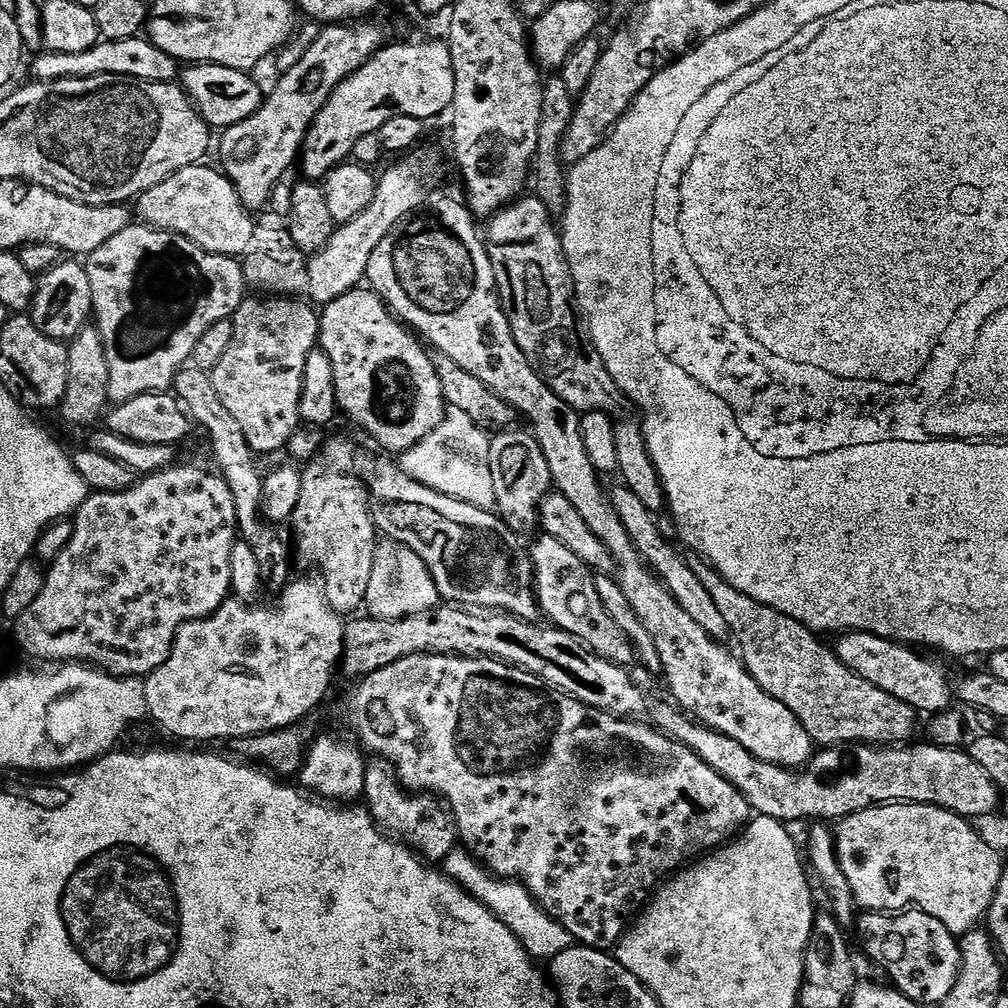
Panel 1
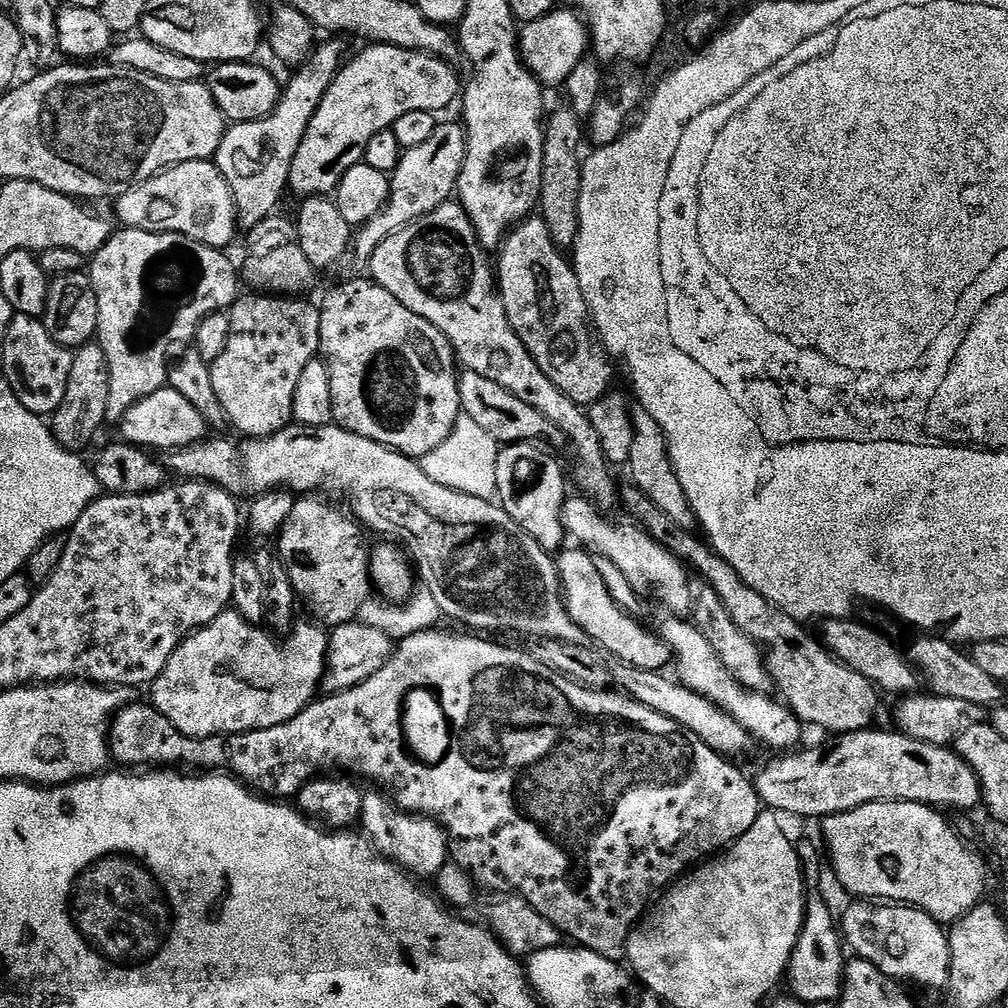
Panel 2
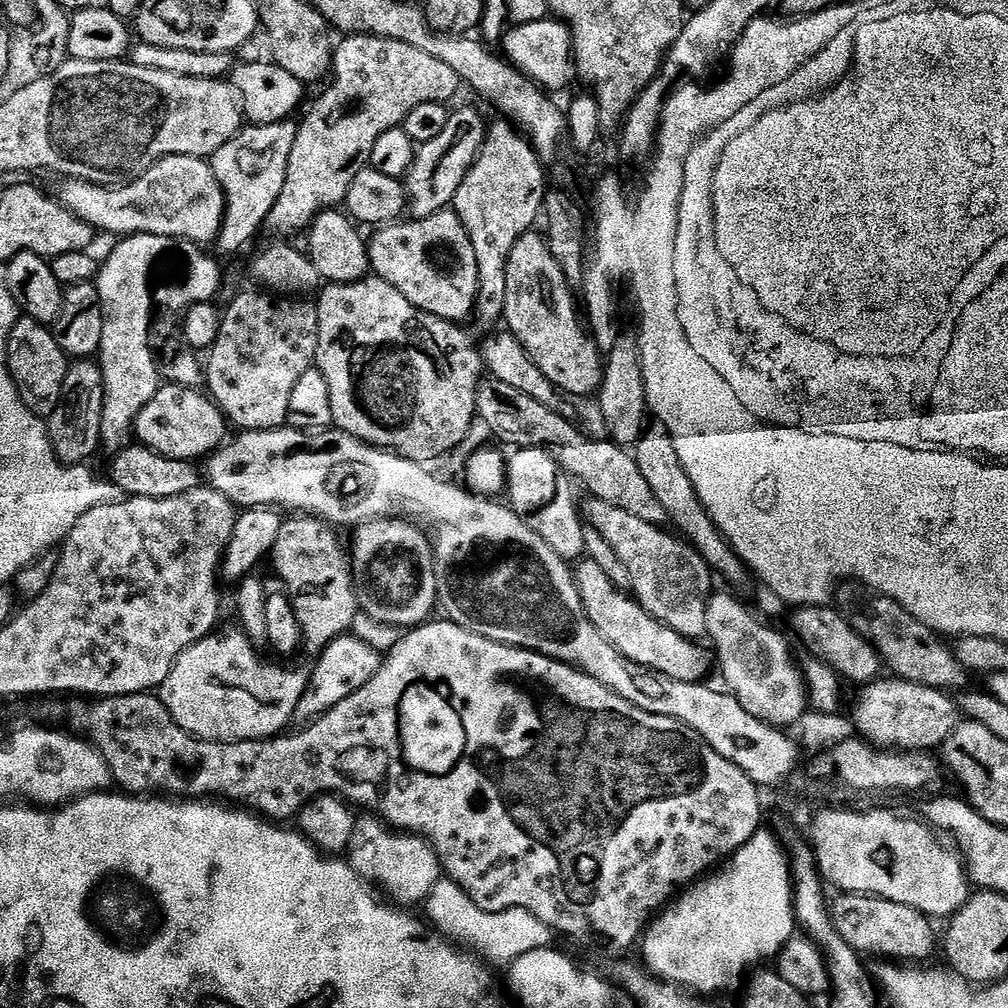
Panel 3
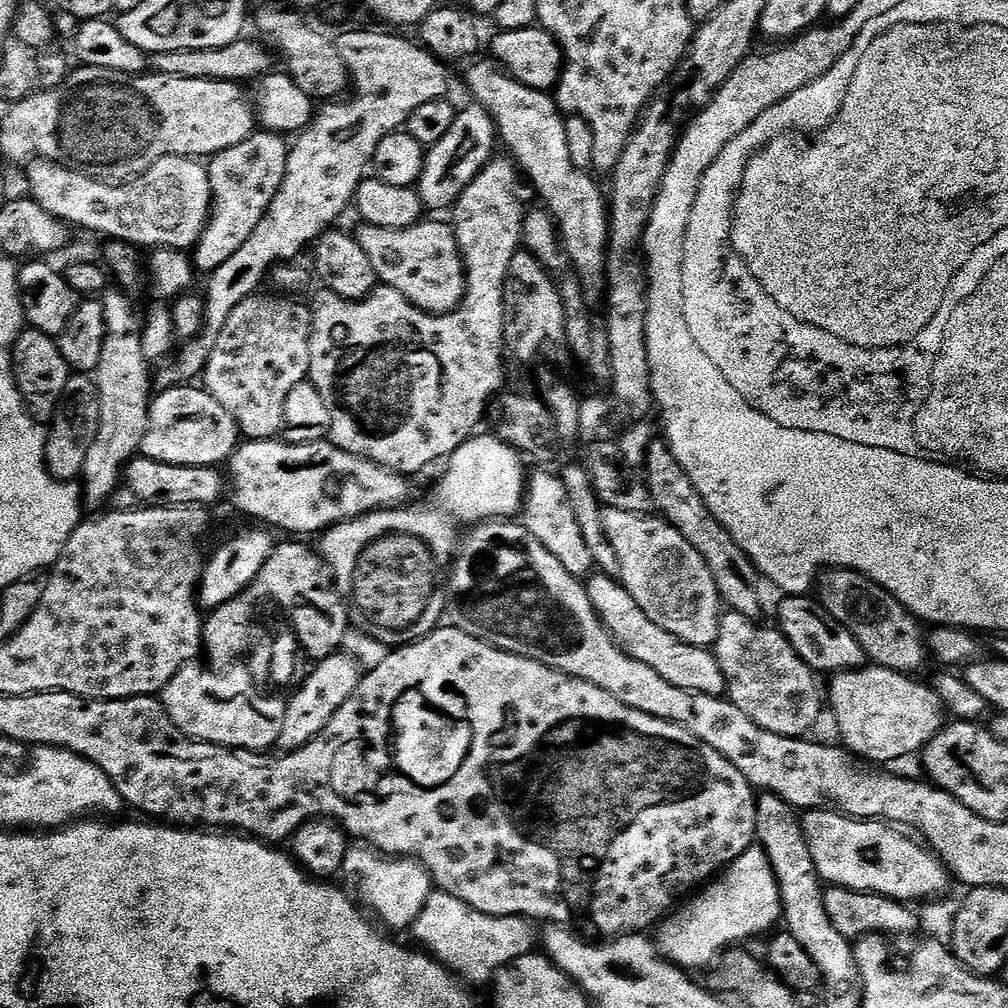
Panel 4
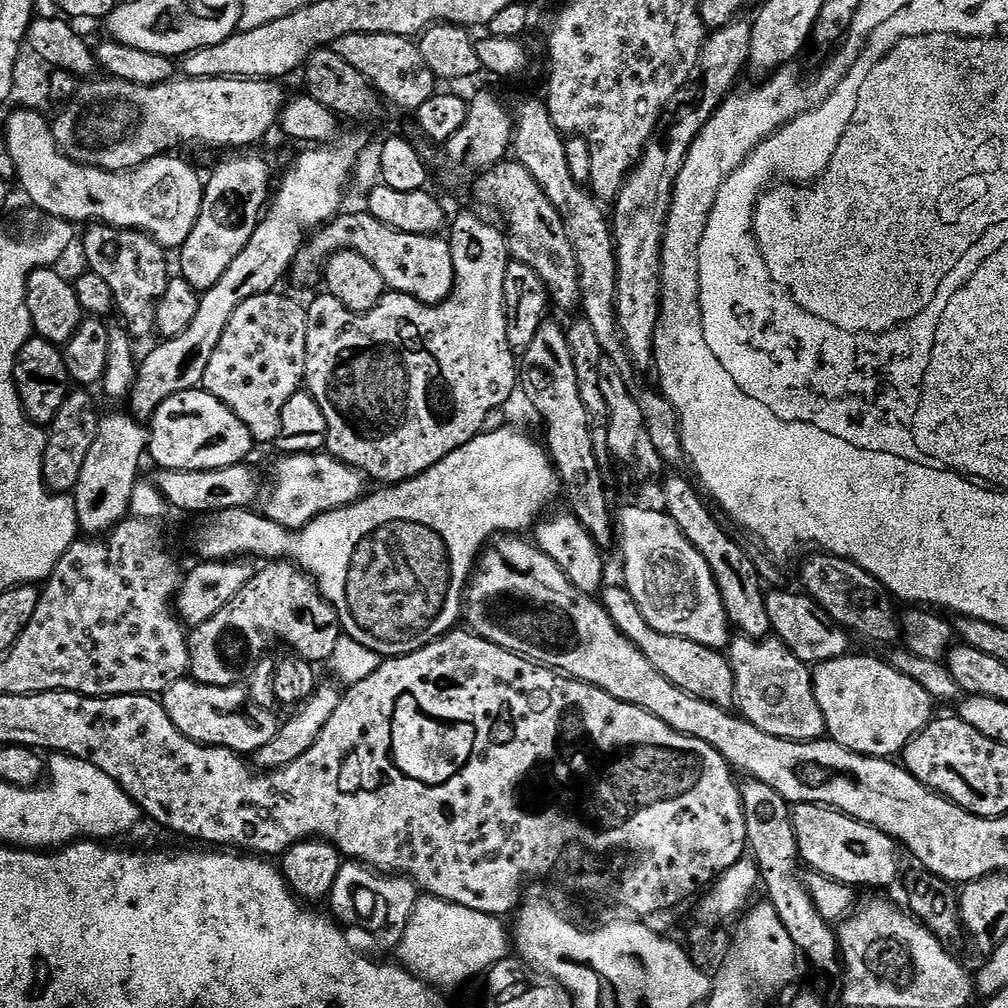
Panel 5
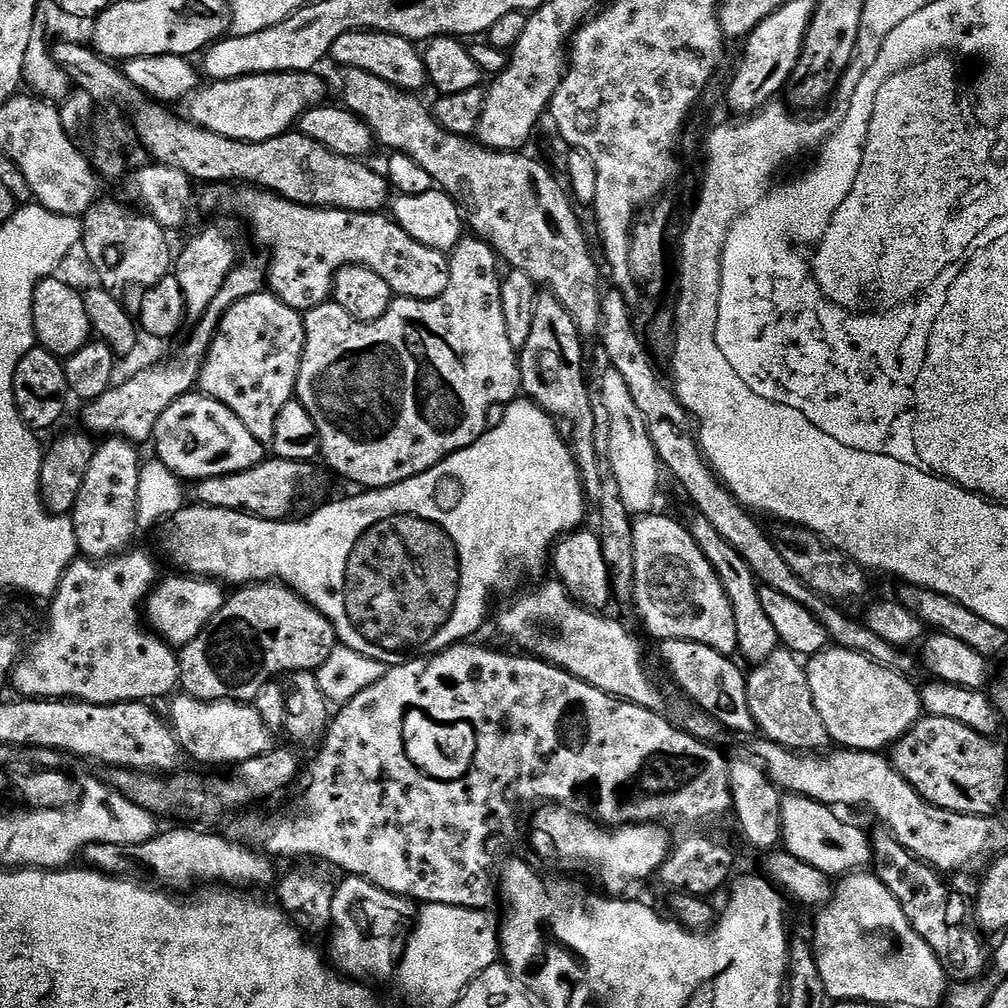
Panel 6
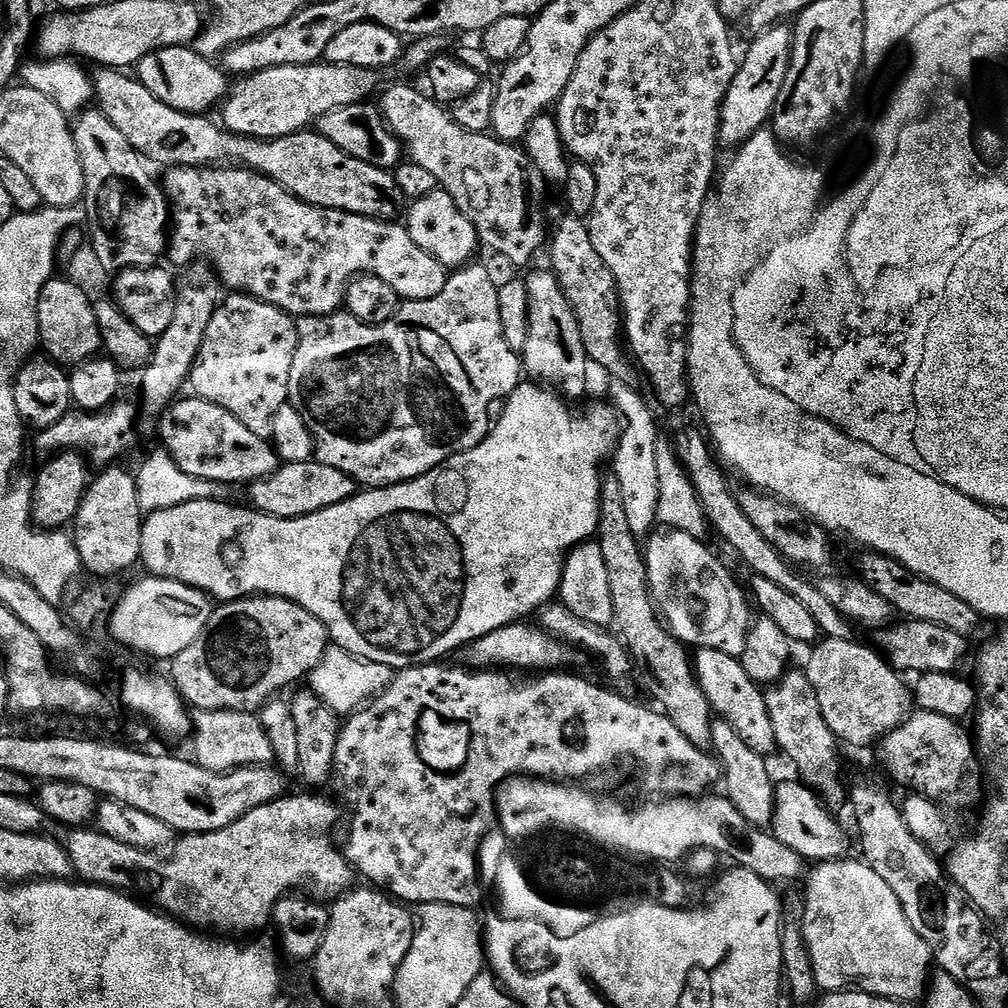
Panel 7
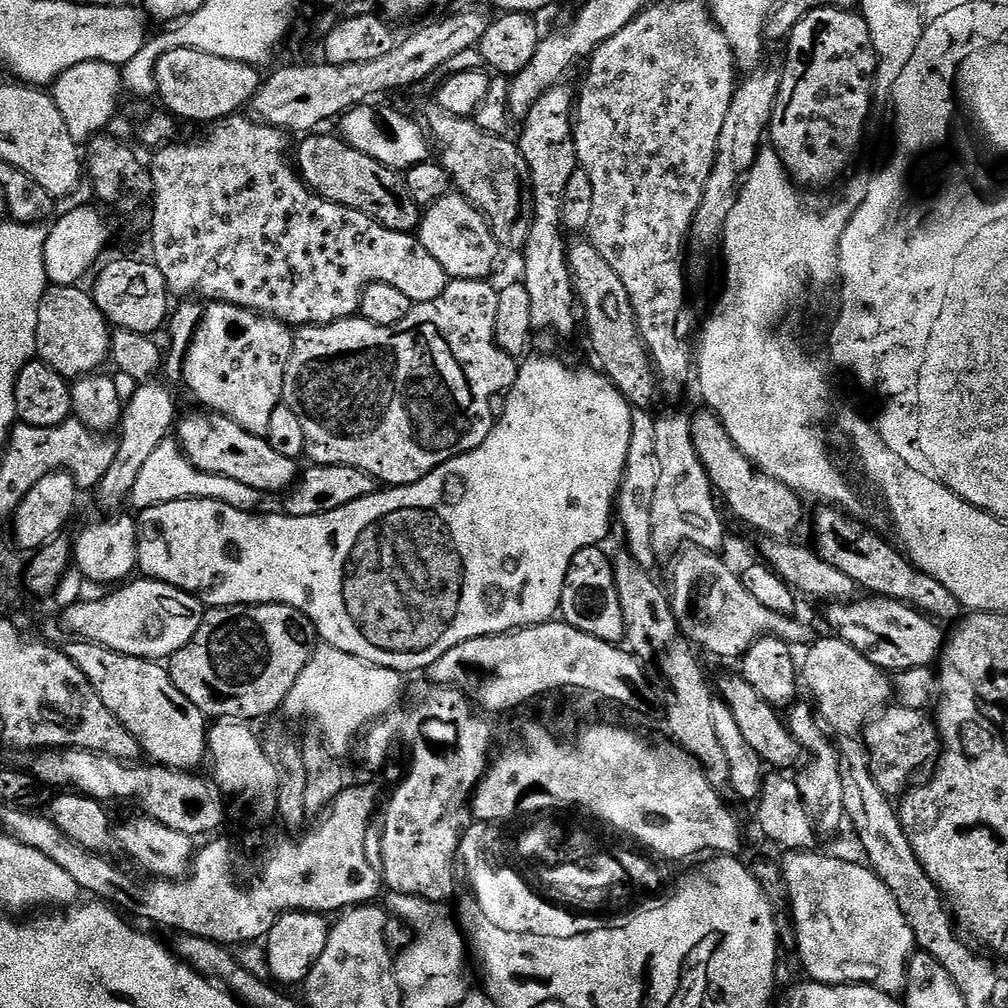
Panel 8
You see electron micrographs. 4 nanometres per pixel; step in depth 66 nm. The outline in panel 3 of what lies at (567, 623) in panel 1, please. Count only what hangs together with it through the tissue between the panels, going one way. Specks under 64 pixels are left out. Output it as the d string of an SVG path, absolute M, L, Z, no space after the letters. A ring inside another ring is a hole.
M581 559L575 565L574 575L580 591L580 601L584 604L590 622L594 622L598 634L602 634L602 638L606 638L606 642L610 642L610 646L617 648L627 660L651 668L654 672L661 672L663 676L669 676L671 680L678 682L698 684L705 679L708 660L710 664L709 653L704 653L697 641L690 640L660 620L655 620L627 591L616 588L614 582L610 582L610 577L598 567L598 562Z

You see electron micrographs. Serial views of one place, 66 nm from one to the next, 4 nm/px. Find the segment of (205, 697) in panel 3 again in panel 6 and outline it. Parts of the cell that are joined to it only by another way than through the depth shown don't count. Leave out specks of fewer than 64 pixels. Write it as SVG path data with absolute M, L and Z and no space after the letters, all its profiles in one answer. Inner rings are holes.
M187 694L177 695L176 698L172 704L170 723L180 749L187 757L193 756L200 764L235 766L272 751L273 729L262 722L258 710L251 703L238 700L196 700Z

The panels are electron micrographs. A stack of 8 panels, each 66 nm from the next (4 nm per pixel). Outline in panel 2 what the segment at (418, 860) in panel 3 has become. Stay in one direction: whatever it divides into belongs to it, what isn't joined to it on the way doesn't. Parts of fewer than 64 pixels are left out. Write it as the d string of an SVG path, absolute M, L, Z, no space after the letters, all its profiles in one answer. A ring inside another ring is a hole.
M383 791L364 792L359 823L364 824L363 835L386 860L400 865L405 872L417 877L435 878L450 863L448 831L431 816L404 812L396 807Z

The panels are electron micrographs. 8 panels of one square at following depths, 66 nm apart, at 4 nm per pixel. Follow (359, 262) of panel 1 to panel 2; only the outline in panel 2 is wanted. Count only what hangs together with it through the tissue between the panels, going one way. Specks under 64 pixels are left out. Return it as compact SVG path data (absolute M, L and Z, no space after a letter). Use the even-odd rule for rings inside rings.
M441 123L436 133L428 141L417 148L407 149L400 157L400 163L390 173L390 191L384 211L370 218L365 224L359 225L354 236L354 256L364 262L371 261L374 250L390 234L402 231L403 228L423 221L440 204L449 203L455 193L456 183L462 170L464 155L468 149L468 137L463 123Z

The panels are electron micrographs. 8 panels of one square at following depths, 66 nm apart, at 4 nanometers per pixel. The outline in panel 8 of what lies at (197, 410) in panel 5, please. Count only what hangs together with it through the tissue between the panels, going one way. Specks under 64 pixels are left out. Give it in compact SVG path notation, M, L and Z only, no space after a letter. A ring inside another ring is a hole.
M203 414L188 416L179 421L178 441L188 460L200 471L222 475L254 487L265 494L287 493L298 479L297 461L278 454L267 438L252 436L238 422L225 416ZM180 432L180 434L179 434ZM297 467L297 468L296 468Z

